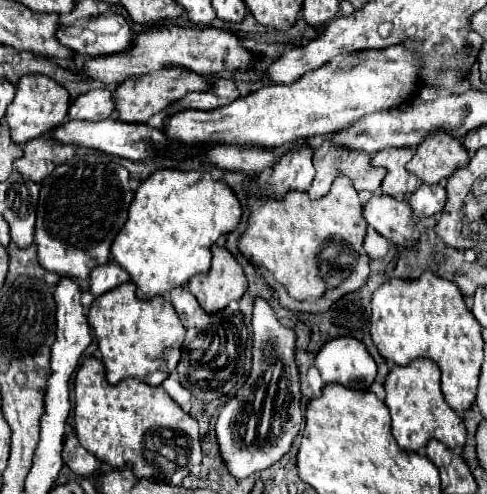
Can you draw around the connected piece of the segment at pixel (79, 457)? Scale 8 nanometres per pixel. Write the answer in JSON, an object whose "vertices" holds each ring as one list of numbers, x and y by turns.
{"vertices":[[73,431,65,435,63,441,63,461,69,465,69,469,83,477,95,477,99,473,99,461,95,455,91,455,87,449,83,449,75,437]]}

